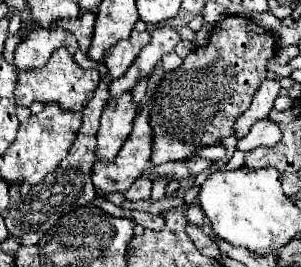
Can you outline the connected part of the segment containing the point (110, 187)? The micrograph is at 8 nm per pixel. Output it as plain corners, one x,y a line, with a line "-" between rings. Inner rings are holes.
152,102
146,104
146,106
138,112
138,116
136,116
136,120
134,120
134,128
132,128
130,136
126,138
124,146
120,148
118,156
116,156
114,160
110,160
110,162
106,162
106,160
96,160
96,164
92,166
92,184
94,184
98,196
104,198
104,196
110,194
110,192
126,192
126,190
134,184
134,180
144,172
146,164
150,162
150,152
152,152
152,128
150,128
150,124
148,124
148,108
152,108

